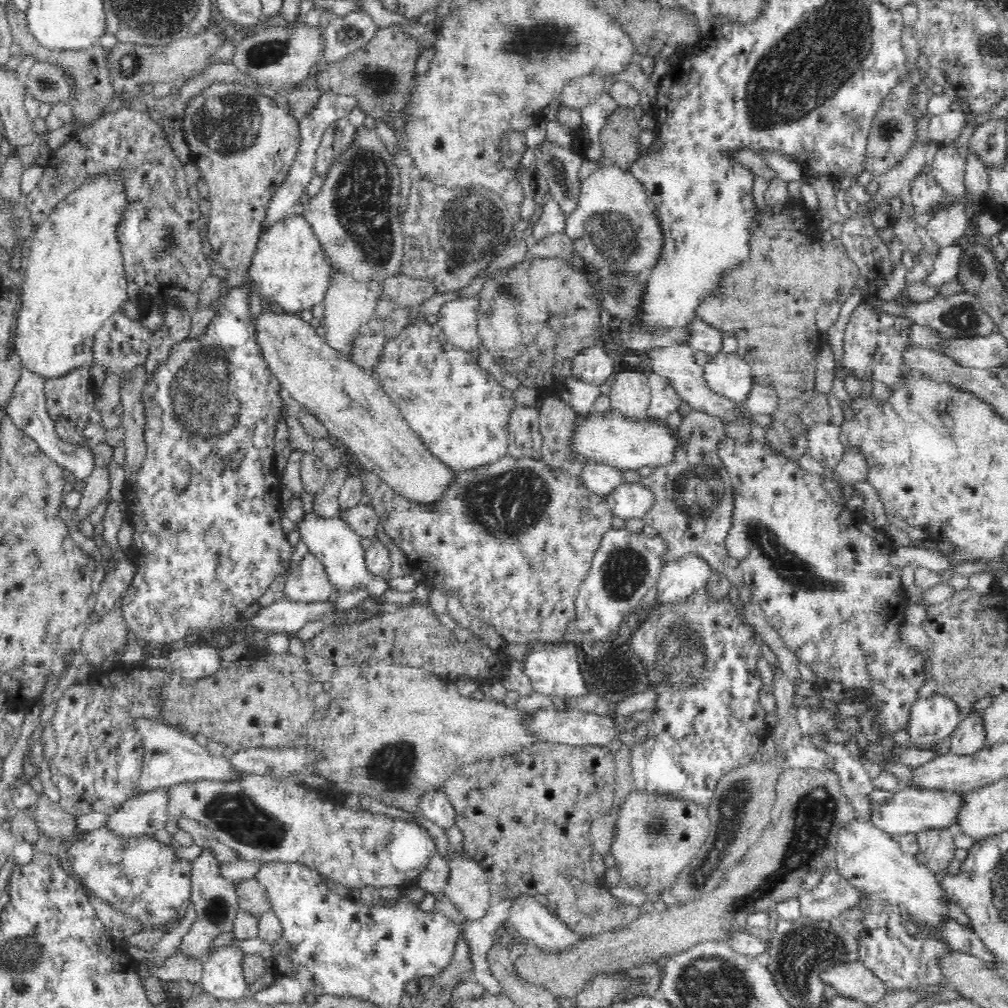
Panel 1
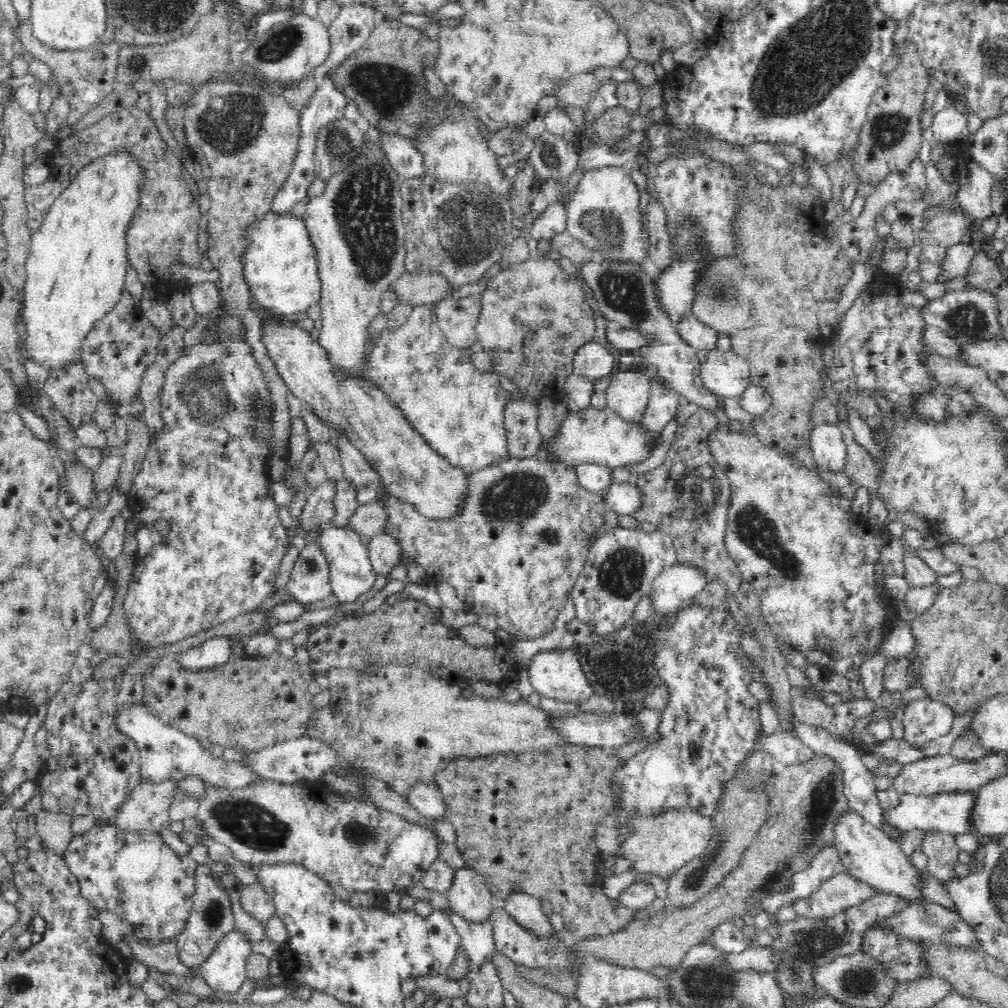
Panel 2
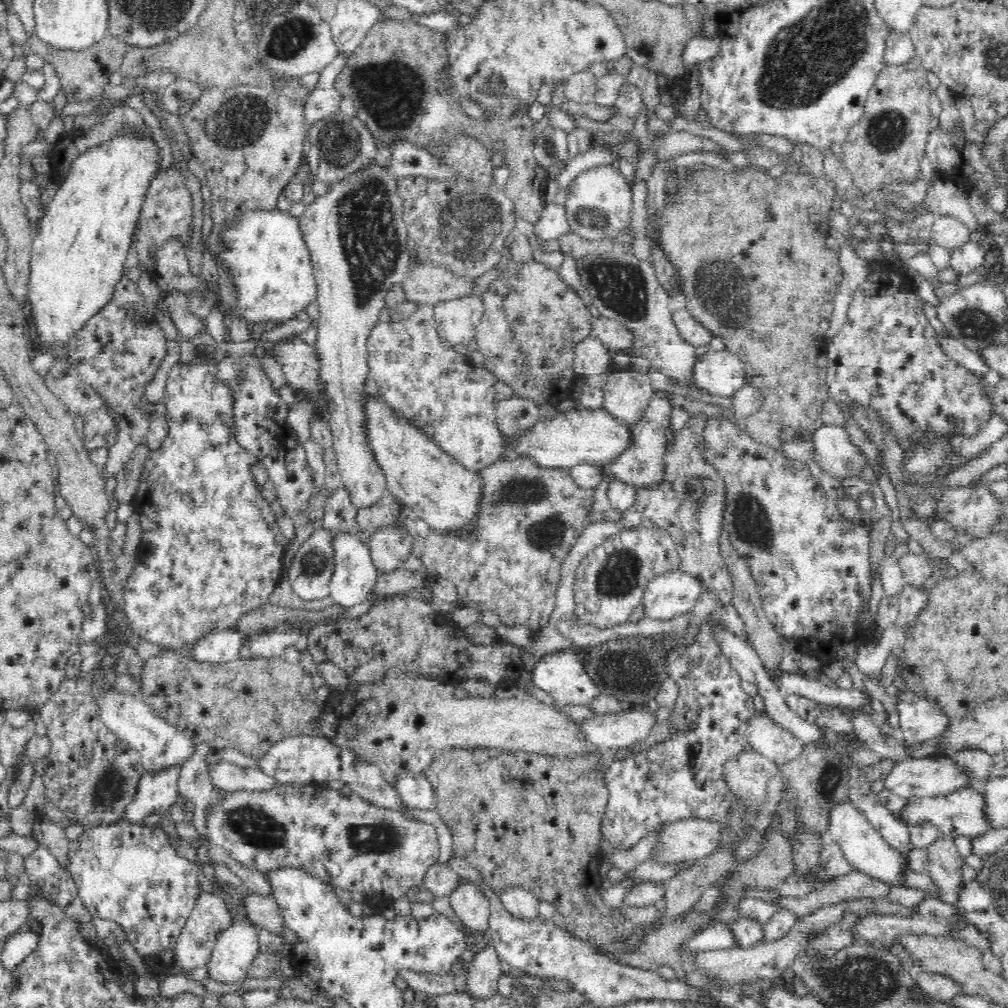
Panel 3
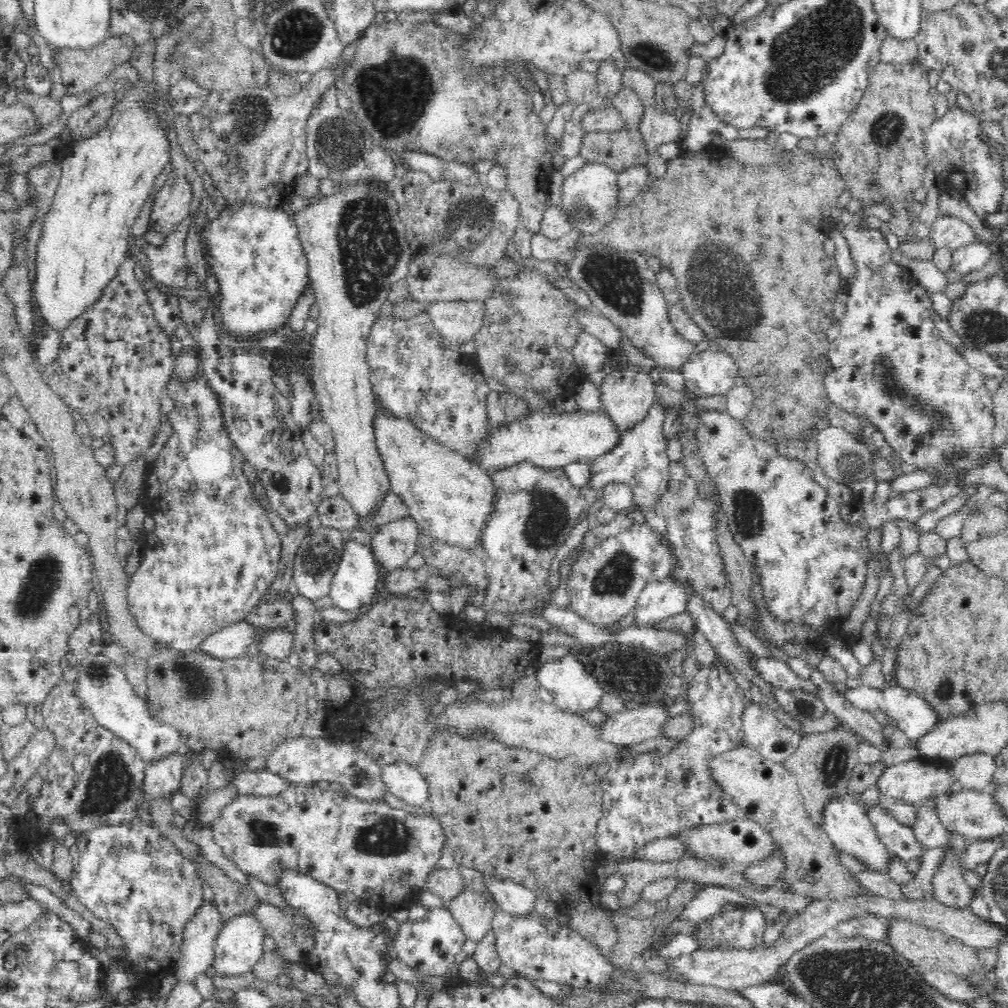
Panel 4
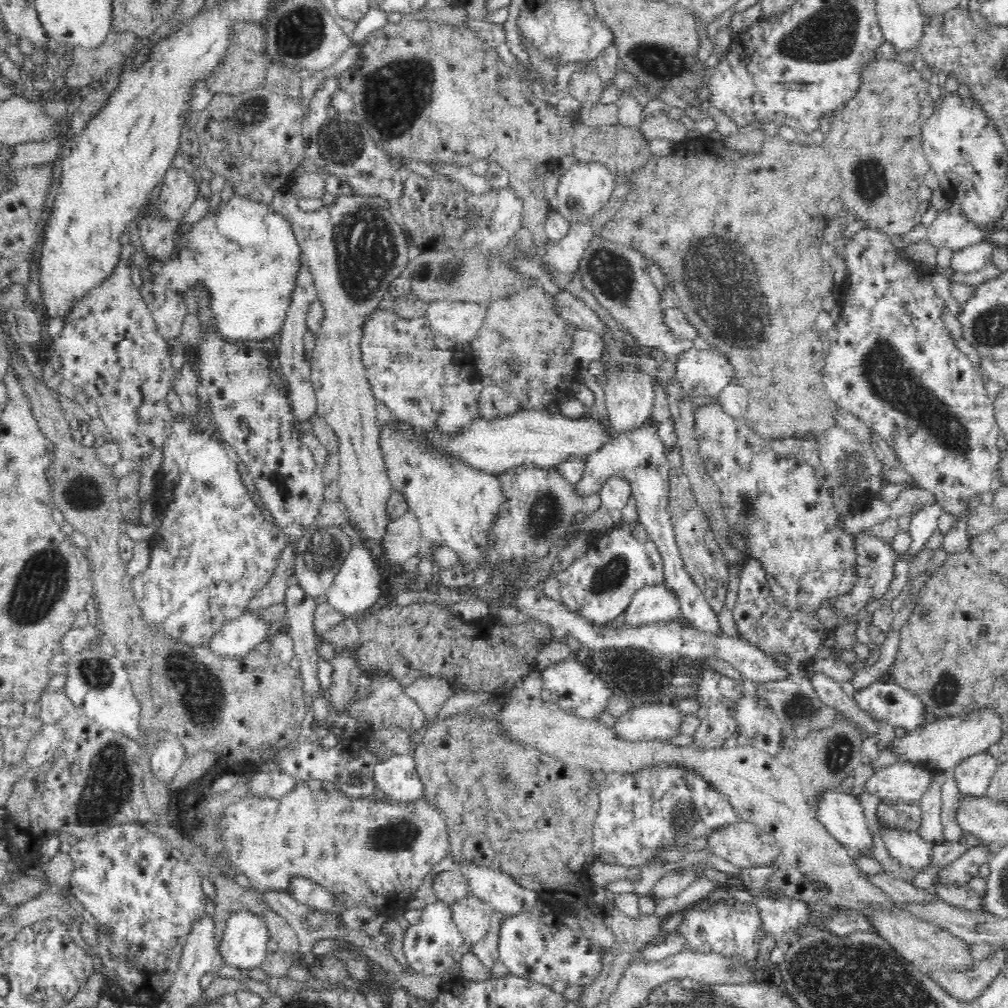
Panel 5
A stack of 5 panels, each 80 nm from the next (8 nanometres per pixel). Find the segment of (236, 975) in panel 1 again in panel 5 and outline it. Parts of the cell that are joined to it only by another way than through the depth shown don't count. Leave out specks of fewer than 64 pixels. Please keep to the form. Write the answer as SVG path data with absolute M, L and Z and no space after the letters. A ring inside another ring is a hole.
M250 910L228 916L222 936L222 956L230 966L259 967L268 954L270 931L264 920Z

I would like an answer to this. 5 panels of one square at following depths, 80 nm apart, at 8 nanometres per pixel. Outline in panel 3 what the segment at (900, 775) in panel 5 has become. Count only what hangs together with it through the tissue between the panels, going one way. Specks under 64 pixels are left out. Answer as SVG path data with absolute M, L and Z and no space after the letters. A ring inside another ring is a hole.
M929 756L926 758L906 758L890 770L890 774L883 778L885 792L893 793L902 801L911 799L933 798L939 795L948 795L964 787L970 787L964 770L958 769L950 757Z

